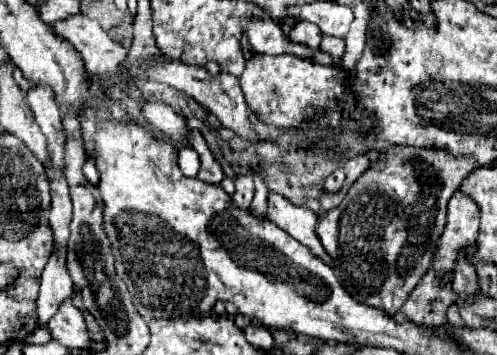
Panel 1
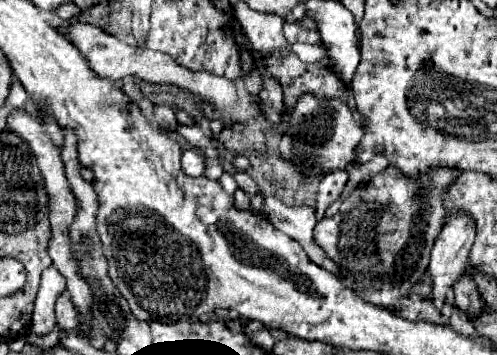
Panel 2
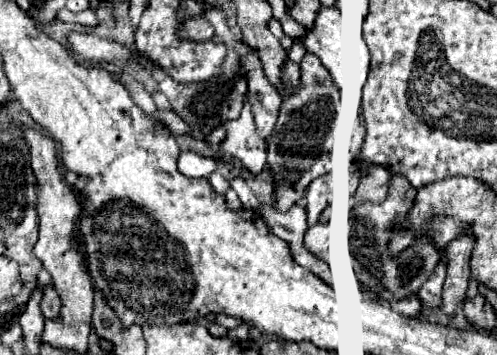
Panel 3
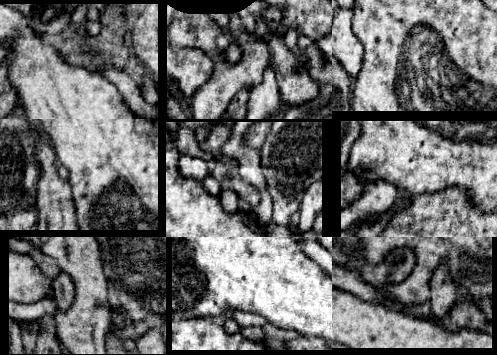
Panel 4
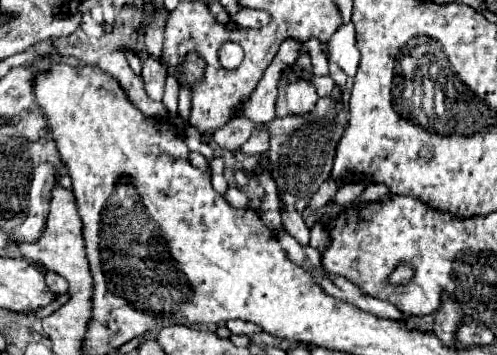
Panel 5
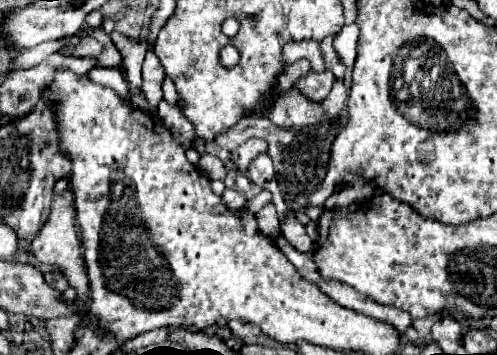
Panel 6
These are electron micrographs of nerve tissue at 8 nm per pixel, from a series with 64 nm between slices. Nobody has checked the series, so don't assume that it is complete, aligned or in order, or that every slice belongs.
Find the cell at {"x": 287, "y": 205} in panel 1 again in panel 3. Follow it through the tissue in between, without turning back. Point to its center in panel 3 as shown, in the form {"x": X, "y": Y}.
{"x": 291, "y": 227}

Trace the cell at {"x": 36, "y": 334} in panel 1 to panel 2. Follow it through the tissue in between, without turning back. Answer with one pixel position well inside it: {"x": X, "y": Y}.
{"x": 47, "y": 342}

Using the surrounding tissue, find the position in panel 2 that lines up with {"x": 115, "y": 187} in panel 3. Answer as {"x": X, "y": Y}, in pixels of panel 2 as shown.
{"x": 122, "y": 187}

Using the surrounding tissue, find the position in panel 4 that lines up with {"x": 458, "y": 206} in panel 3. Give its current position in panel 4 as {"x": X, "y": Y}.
{"x": 459, "y": 209}

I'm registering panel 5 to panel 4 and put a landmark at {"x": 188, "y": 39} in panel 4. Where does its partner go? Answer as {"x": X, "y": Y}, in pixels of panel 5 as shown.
{"x": 187, "y": 39}

